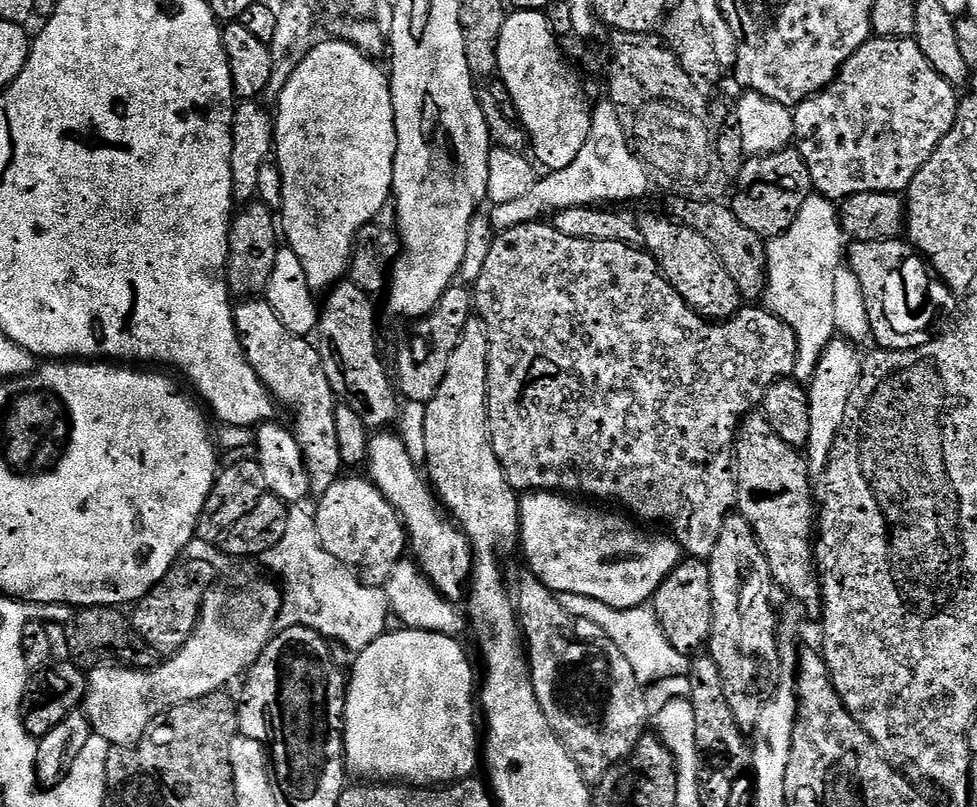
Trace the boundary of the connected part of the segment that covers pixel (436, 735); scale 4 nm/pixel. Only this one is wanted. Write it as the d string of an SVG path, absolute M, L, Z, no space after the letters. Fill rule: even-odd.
M401 627L400 632L392 632L393 630L385 631L384 635L379 636L374 642L370 642L370 646L365 648L358 653L355 657L356 665L352 668L352 676L350 672L350 679L347 681L347 696L345 698L345 708L343 715L343 730L344 730L344 758L349 769L352 768L360 776L365 776L365 781L368 782L403 782L408 786L447 786L453 782L459 782L467 780L473 775L472 772L475 768L478 768L478 732L476 736L476 716L472 713L472 700L474 704L474 692L472 696L472 664L468 661L468 656L464 653L464 648L459 643L461 642L457 637L454 636L443 636L437 632L420 632L417 628L405 628Z

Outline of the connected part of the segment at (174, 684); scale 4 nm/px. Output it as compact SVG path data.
M236 572L225 580L217 579L204 593L200 616L196 619L196 629L192 636L177 652L171 653L165 659L168 660L165 664L163 661L151 670L127 666L101 666L91 669L87 673L88 695L84 698L82 708L92 723L93 733L106 738L106 742L113 746L134 746L152 727L157 716L164 715L182 702L194 702L194 698L227 689L227 684L235 676L243 677L273 637L280 617L281 589L267 575L264 576L259 576L256 572Z

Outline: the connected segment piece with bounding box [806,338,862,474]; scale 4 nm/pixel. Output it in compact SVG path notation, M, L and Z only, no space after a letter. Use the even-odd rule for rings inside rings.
M833 339L828 349L820 355L820 363L810 380L808 401L810 402L810 438L806 449L809 469L820 474L828 467L828 459L840 433L840 427L846 414L846 406L852 397L852 391L860 382L862 356L859 356L857 345L843 339Z

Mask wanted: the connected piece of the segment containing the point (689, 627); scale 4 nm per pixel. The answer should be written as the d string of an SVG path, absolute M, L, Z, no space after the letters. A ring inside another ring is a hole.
M684 558L677 564L675 572L671 572L662 582L662 586L656 591L654 597L654 611L668 639L678 651L692 654L695 648L700 648L709 643L712 638L712 575L707 563L699 559Z

